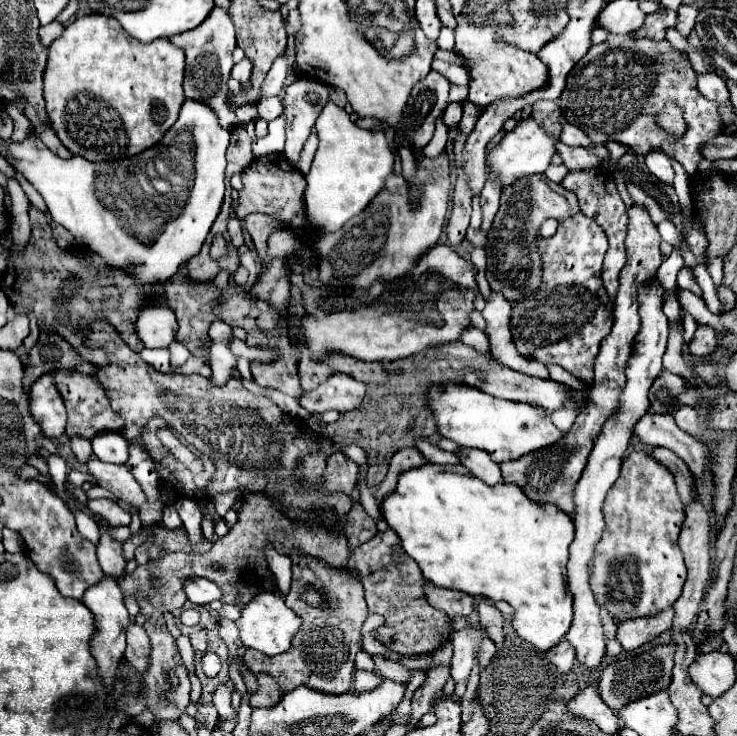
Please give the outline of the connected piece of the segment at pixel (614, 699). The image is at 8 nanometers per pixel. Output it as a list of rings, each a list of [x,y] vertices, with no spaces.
[[[673,644],[657,646],[655,650],[639,656],[629,656],[621,662],[609,664],[599,678],[599,696],[611,710],[619,710],[623,704],[633,702],[637,698],[649,696],[659,690],[667,690],[671,684],[671,668],[673,668]]]

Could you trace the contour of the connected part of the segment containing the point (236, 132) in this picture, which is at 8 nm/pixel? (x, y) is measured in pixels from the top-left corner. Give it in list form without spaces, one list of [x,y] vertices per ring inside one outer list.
[[[243,126],[231,130],[231,144],[227,148],[227,180],[235,172],[243,172],[247,164],[251,164],[253,152],[251,152],[251,138],[245,132]]]

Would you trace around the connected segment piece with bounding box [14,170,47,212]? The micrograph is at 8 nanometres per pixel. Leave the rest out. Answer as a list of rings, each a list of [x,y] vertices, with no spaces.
[[[14,170],[14,175],[16,180],[20,183],[26,196],[28,197],[30,204],[32,206],[35,206],[42,212],[47,211],[47,206],[42,196],[37,192],[37,190],[35,190],[35,188],[19,172]]]

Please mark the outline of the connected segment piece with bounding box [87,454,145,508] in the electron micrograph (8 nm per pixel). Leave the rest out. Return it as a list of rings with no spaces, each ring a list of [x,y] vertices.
[[[91,454],[87,460],[87,470],[91,476],[97,478],[99,486],[113,492],[117,498],[125,500],[127,504],[135,504],[139,508],[145,502],[145,494],[137,484],[137,480],[131,476],[127,466],[105,464],[95,454]]]

